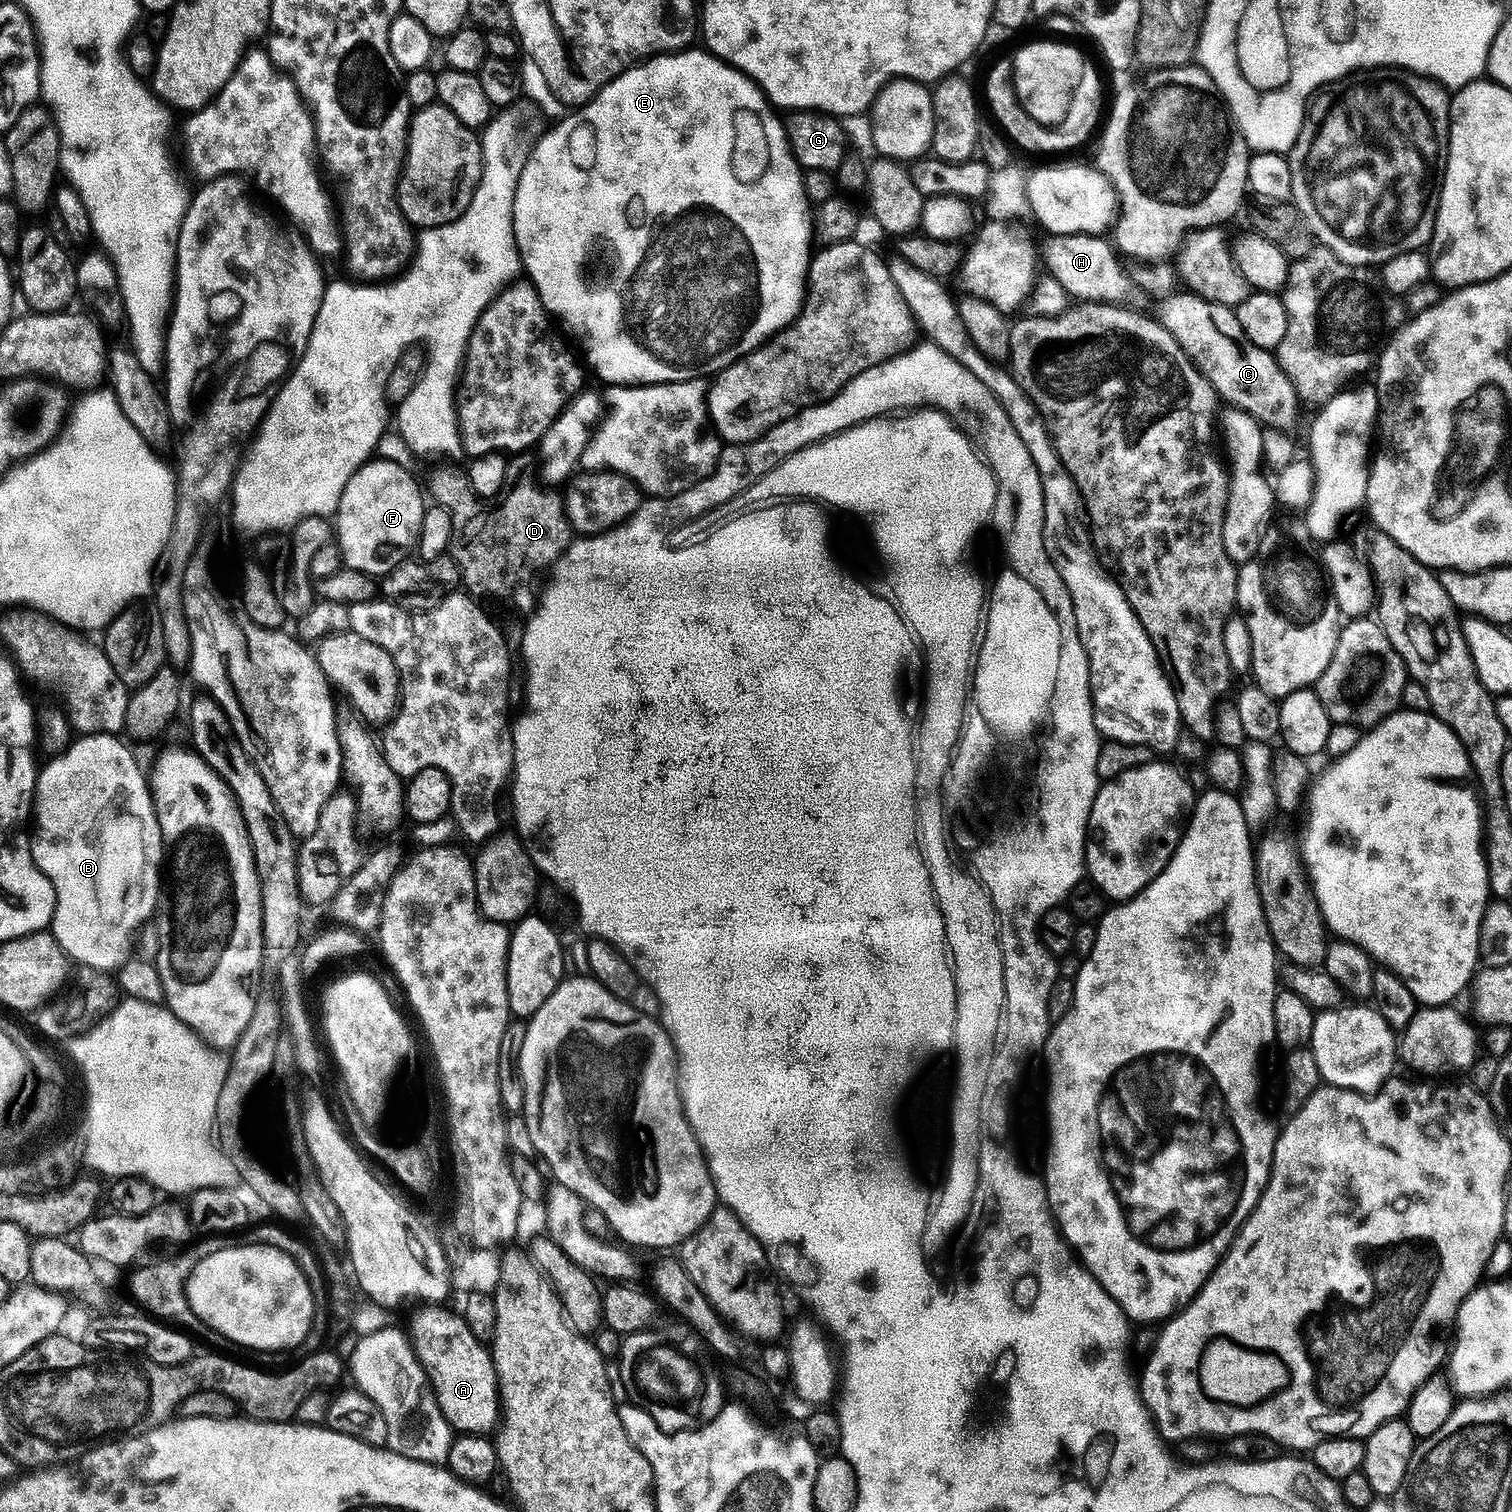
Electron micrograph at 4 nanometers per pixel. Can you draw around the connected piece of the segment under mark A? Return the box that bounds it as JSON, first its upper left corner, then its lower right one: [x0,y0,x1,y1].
[406,1302,501,1434]

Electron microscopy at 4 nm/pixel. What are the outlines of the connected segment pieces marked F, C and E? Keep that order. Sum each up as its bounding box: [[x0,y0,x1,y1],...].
[[334,458,426,578],[1155,290,1300,429],[513,46,814,385]]

